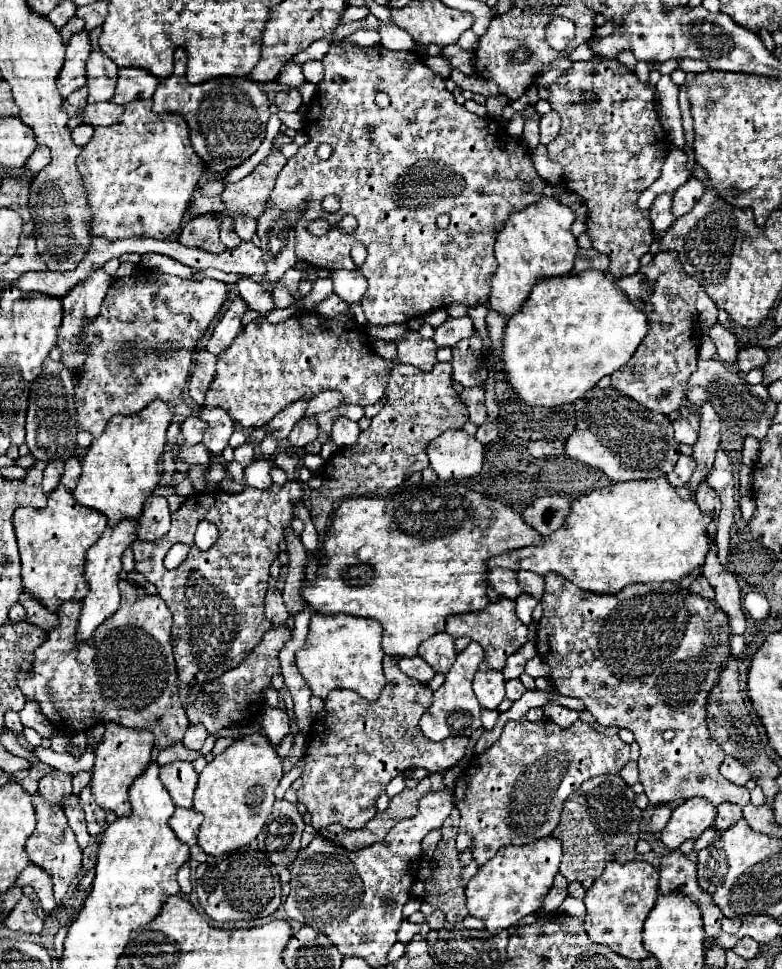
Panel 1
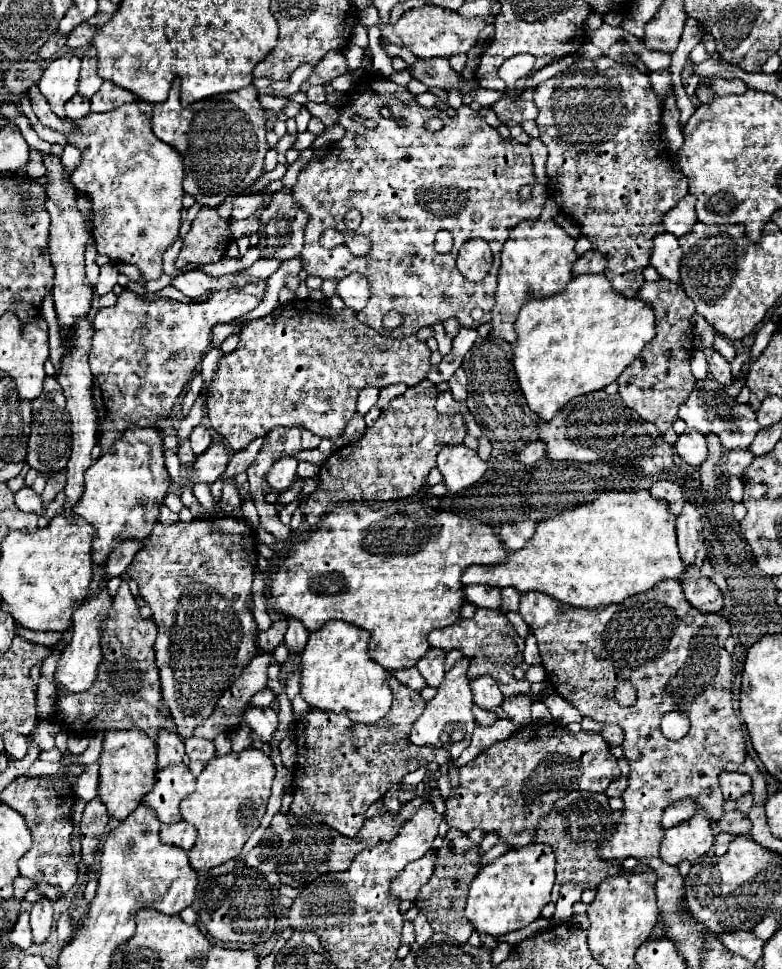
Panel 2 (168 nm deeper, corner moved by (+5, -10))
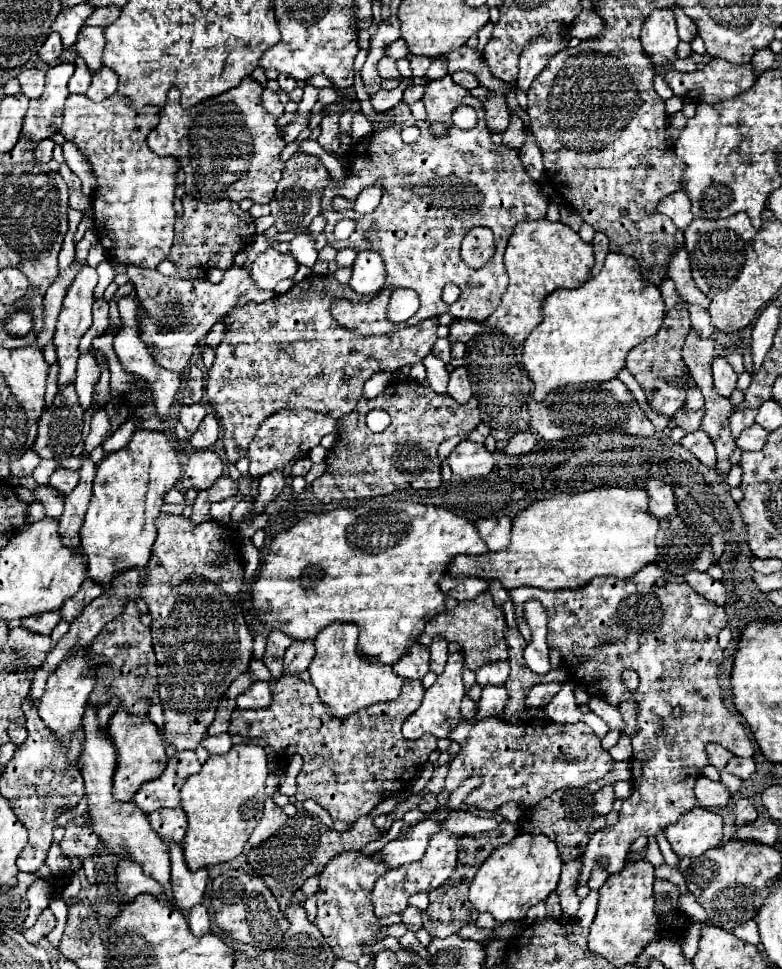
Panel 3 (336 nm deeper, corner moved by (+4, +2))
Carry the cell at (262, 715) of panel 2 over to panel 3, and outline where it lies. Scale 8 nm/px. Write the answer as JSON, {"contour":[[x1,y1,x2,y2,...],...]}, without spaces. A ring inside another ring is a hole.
{"contour":[[256,681,250,689,240,693,240,697,238,697,238,709,254,709,256,711,256,709,268,707,270,701,272,701,270,683]]}

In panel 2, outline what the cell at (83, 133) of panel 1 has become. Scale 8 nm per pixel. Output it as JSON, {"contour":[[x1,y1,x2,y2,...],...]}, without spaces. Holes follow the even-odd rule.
{"contour":[[67,145,61,155,61,161,63,161,63,173,67,173,67,177,69,177,81,161,81,153,77,153,77,149,73,149,73,145]]}

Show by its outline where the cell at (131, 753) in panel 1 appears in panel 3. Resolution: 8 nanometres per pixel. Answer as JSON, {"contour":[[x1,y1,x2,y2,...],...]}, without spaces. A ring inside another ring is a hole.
{"contour":[[118,709,112,715,112,719,108,723,108,735,114,743,116,753,118,753,116,773,114,773,114,781,112,781,112,793,118,801,132,801,138,787,146,781,160,777,164,767,166,767,168,759,166,759,162,735,150,719,140,719,136,715,128,713,126,709]]}

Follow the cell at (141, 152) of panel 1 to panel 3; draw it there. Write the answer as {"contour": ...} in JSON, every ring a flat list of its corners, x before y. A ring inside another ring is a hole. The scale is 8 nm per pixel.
{"contour":[[68,95,64,105,64,123,60,133,74,141,96,175,96,191,94,191,94,227,98,241,108,251,108,257,114,261,122,261,126,265,140,265,148,269,156,269,170,253,174,239,174,191,176,191,176,173,180,163,176,157,160,157,148,149,146,135,156,125,158,107,144,105,134,107,124,97,116,97,116,101,108,99,102,103,90,101,86,95]]}

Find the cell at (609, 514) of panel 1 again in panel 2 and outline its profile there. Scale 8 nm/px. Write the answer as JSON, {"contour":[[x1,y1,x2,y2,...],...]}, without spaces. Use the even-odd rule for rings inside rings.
{"contour":[[607,491,601,493,591,503,579,505,551,519,539,521,533,537,525,543,523,549,507,555,507,559,499,565,467,567,461,575,461,583,463,585,487,583,499,589,513,587,519,593,537,591,571,607,595,609,599,605,621,603,631,595,651,589,661,579,679,579,685,573,685,569,687,565,681,561,677,549,675,515,669,513,667,503,653,499,649,491,635,491,635,493]]}

